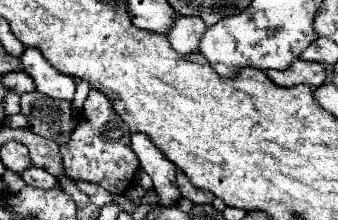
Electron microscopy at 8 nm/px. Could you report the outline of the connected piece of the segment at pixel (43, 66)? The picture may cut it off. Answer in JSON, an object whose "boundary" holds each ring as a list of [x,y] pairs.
{"boundary":[[[25,48],[21,62],[23,62],[23,70],[35,80],[39,92],[59,100],[73,100],[75,80],[53,68],[39,50]]]}

